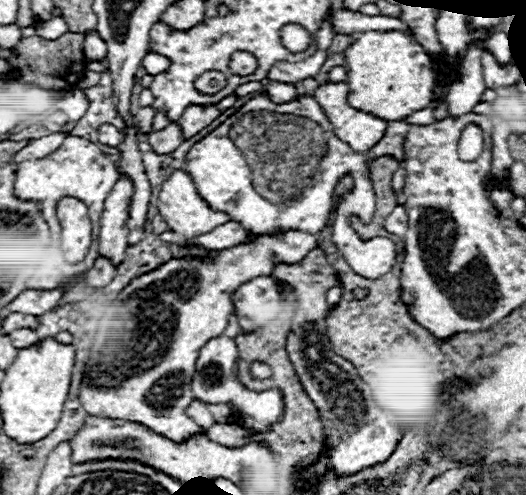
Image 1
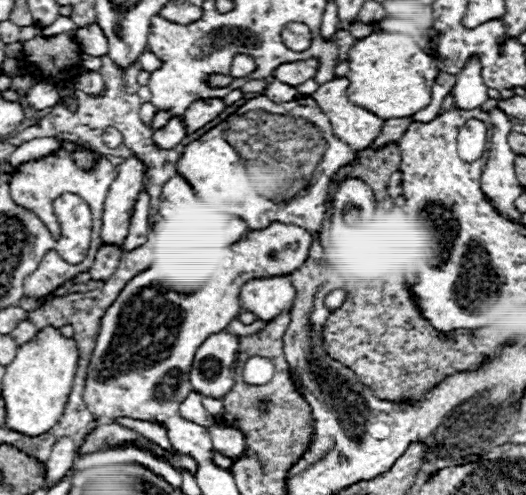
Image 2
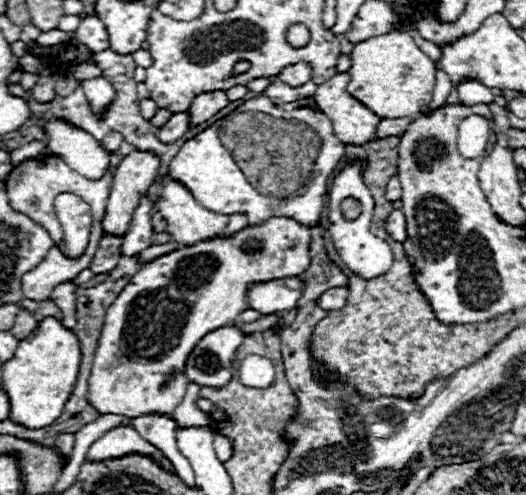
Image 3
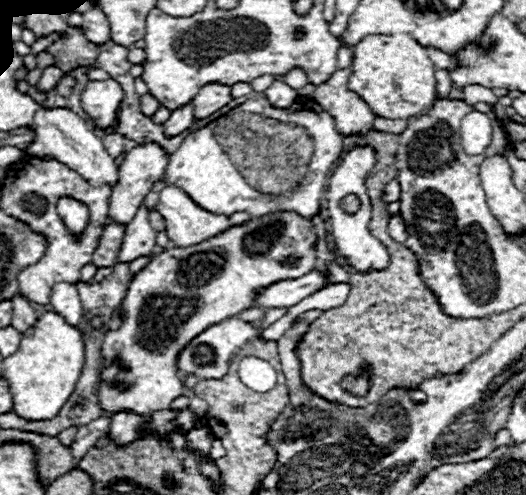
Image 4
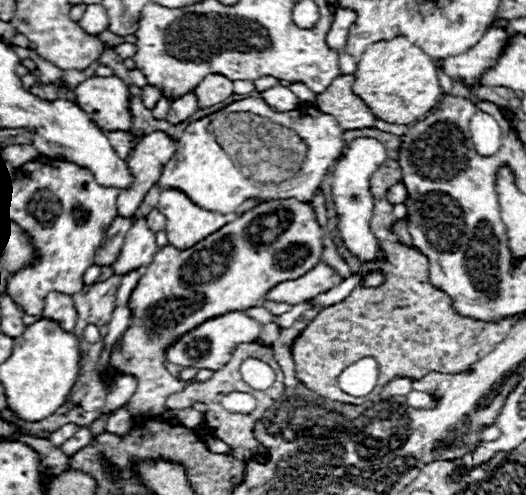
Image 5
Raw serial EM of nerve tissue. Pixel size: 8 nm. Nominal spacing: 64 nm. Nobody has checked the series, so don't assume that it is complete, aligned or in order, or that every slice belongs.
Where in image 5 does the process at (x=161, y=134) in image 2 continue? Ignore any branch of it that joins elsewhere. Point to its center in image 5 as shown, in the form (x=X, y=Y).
(x=181, y=109)

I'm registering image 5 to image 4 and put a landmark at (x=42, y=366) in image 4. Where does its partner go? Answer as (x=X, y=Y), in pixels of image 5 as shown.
(x=32, y=376)

